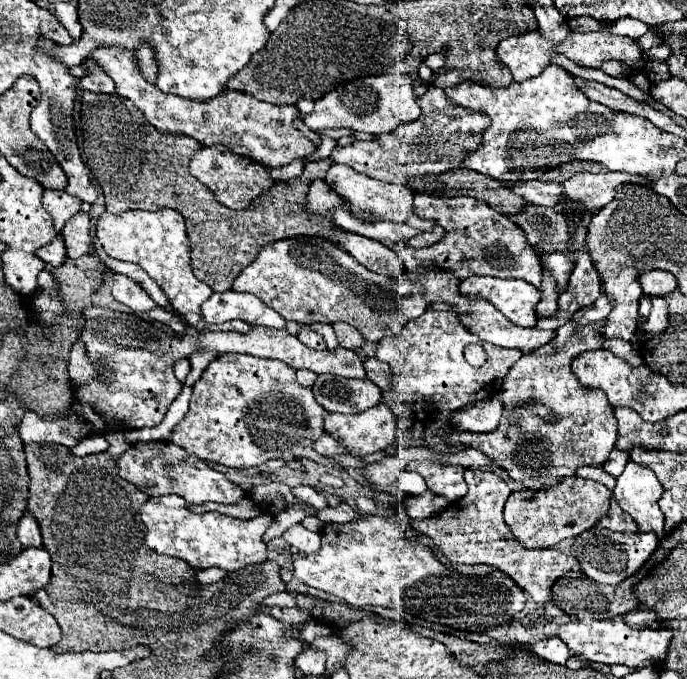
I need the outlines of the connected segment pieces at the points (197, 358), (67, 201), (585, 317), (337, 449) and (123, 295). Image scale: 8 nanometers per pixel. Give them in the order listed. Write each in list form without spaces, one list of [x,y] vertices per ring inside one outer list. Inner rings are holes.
[[[194,351],[190,357],[190,373],[188,373],[188,377],[186,377],[186,385],[194,385],[198,379],[200,379],[200,375],[204,373],[204,369],[216,359],[216,355],[212,355],[210,351]]]
[[[54,189],[44,191],[42,203],[48,209],[48,213],[54,217],[54,225],[58,231],[64,227],[64,223],[72,215],[76,215],[80,211],[80,205],[82,205],[82,201],[78,201],[78,197],[70,197],[66,191],[54,191]]]
[[[600,295],[600,299],[594,301],[588,309],[582,309],[582,313],[576,313],[576,315],[572,317],[572,321],[574,321],[576,325],[588,325],[588,323],[602,321],[602,319],[608,317],[610,307],[612,307],[610,299],[604,299],[604,295]]]
[[[326,433],[314,443],[314,449],[316,449],[320,455],[324,455],[324,457],[342,455],[342,451],[344,451],[344,447],[338,445],[338,441],[334,441],[334,437],[330,437],[330,435],[326,435]]]
[[[124,275],[112,277],[112,297],[124,305],[128,305],[134,313],[150,311],[156,307],[156,303],[142,291],[140,285],[136,285],[132,279]]]

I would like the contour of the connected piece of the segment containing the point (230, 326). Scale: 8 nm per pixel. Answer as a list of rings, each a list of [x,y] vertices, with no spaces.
[[[228,321],[228,323],[222,323],[222,325],[216,325],[214,331],[238,331],[238,333],[248,333],[252,329],[252,325],[248,325],[246,321]]]

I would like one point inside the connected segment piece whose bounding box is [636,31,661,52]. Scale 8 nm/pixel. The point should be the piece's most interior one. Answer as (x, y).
(648, 40)

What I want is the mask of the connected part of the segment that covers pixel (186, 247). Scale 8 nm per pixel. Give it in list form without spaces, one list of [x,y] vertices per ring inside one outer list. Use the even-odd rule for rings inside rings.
[[[162,209],[162,211],[126,211],[122,215],[102,213],[96,223],[96,235],[104,247],[104,251],[120,261],[130,261],[140,265],[154,283],[166,293],[170,305],[182,319],[194,327],[196,331],[212,329],[202,321],[200,305],[212,295],[212,289],[198,281],[192,273],[190,265],[190,243],[184,227],[184,219],[178,211]]]

